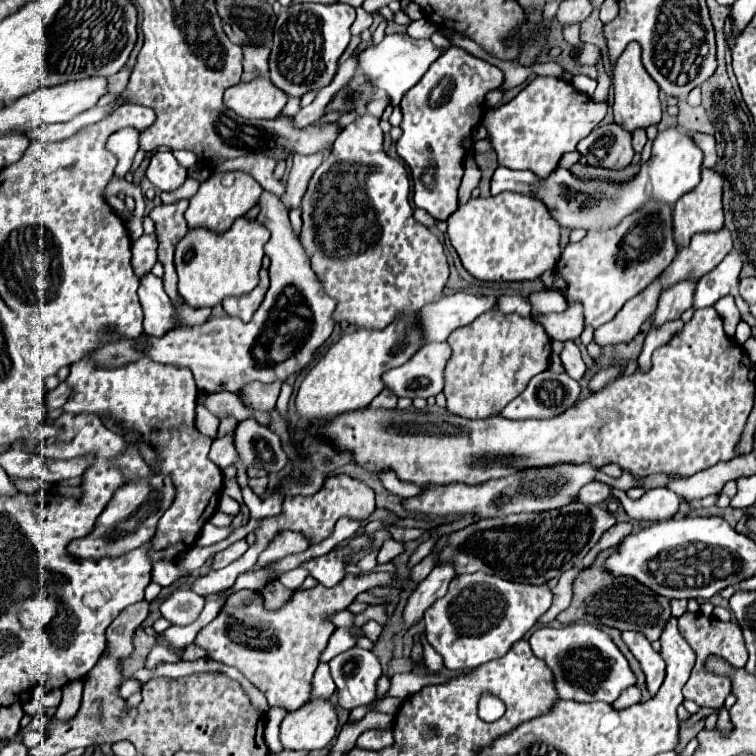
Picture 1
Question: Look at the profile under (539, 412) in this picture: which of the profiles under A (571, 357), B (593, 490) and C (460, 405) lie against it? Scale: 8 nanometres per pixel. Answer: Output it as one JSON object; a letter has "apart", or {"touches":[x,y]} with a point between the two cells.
{"A":{"touches":[570,375]},"B":"apart","C":{"touches":[523,390]}}

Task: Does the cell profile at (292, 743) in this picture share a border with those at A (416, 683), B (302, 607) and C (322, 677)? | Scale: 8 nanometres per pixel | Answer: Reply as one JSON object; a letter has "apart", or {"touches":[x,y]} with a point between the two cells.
{"A":"apart","B":{"touches":[300,707]},"C":{"touches":[319,698]}}

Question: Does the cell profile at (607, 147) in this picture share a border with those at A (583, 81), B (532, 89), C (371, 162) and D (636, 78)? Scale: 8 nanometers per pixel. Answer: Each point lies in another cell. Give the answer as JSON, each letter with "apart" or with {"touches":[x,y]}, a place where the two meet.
{"A":"apart","B":{"touches":[585,136]},"C":"apart","D":{"touches":[622,127]}}

